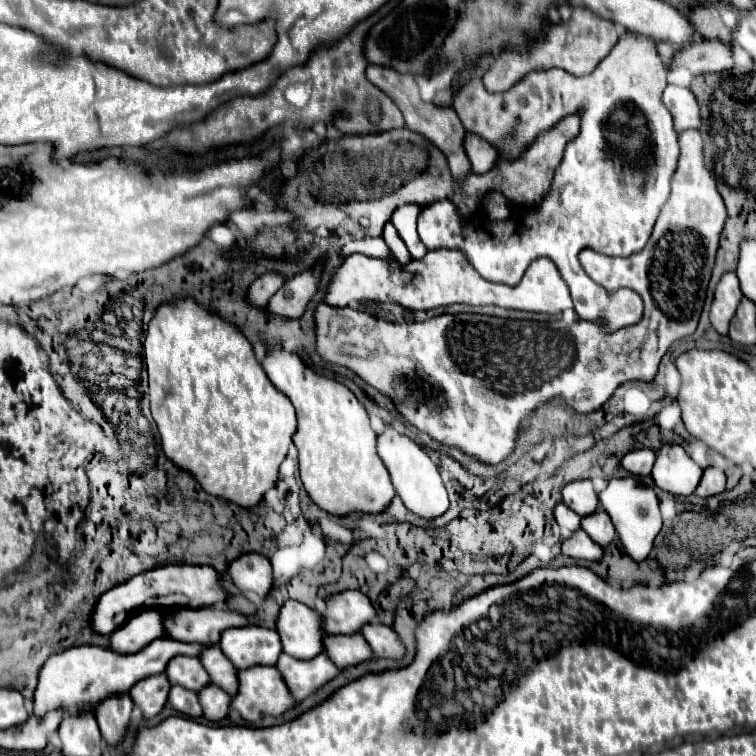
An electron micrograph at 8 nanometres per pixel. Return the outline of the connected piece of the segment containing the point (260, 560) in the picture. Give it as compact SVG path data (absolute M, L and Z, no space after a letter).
M248 553L236 559L228 569L234 585L244 591L254 591L266 597L272 587L272 565L264 555Z

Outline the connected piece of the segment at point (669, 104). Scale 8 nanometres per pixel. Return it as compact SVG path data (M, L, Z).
M668 85L664 89L662 101L674 117L676 133L682 133L686 129L700 129L700 105L690 89Z

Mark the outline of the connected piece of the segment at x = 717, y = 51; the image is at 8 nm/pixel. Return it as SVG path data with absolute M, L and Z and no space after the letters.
M724 41L694 43L690 47L676 51L672 67L686 67L692 75L718 73L718 71L730 69L734 65L732 49L734 49L734 45L724 43Z

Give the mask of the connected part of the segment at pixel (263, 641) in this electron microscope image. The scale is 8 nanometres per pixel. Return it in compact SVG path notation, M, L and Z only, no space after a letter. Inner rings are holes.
M240 627L222 633L220 649L238 669L248 669L254 665L276 665L282 653L282 643L276 631L264 627Z

